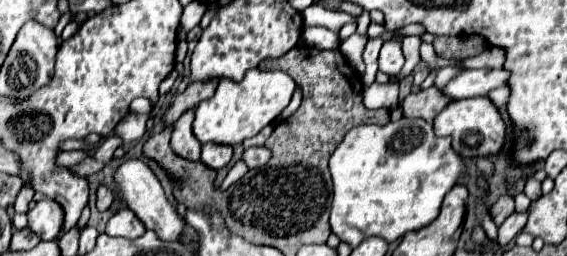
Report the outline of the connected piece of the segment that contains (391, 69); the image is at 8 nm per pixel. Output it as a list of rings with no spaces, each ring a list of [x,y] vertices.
[[[385,41],[378,57],[379,70],[391,77],[398,74],[404,63],[401,42]]]

